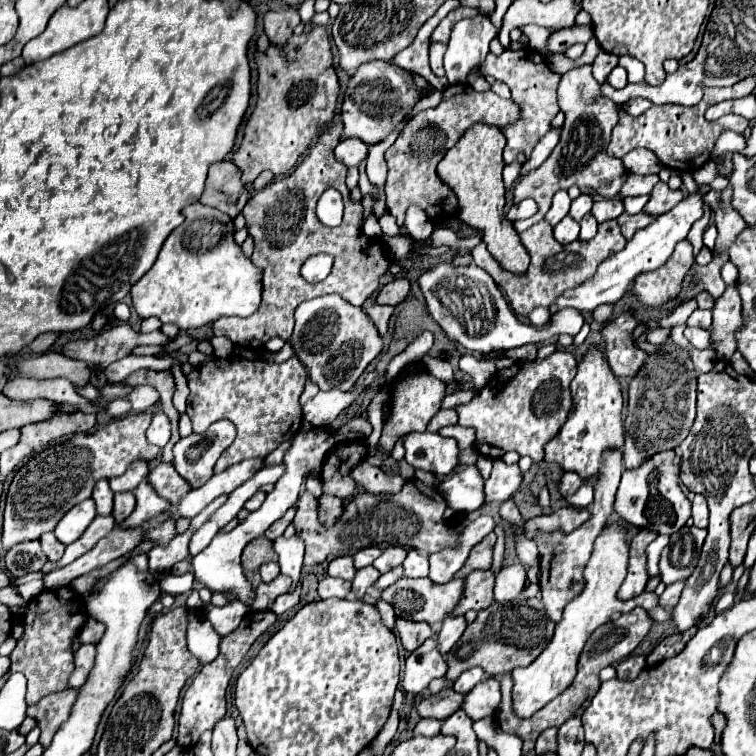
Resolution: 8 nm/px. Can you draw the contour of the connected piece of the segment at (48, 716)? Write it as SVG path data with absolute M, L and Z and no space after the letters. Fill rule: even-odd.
M64 690L64 692L56 692L56 694L42 698L34 706L28 706L26 716L34 718L38 728L42 730L40 744L44 748L52 742L52 736L56 734L60 724L68 718L70 704L76 702L76 696L78 696L78 690Z

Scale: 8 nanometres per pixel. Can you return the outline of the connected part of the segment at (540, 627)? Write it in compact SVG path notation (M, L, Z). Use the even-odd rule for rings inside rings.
M516 598L506 604L494 602L490 608L478 612L478 618L466 626L462 638L448 652L448 680L456 680L464 670L480 666L490 676L502 676L514 668L528 666L546 648L554 634L554 622L546 618L544 604L538 598Z

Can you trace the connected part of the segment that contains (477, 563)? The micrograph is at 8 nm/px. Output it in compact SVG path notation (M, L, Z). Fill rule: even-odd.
M490 532L480 544L476 544L466 560L466 564L460 568L458 578L466 578L472 570L490 570L492 568L492 548L496 542L496 534Z

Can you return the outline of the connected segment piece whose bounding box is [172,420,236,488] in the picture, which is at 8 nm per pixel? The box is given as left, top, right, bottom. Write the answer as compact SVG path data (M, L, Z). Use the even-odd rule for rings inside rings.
M230 420L214 422L204 434L190 434L174 446L174 468L192 484L202 486L214 474L214 464L220 454L234 442L236 428Z

